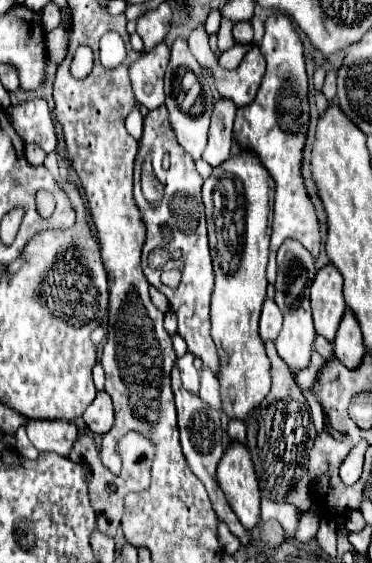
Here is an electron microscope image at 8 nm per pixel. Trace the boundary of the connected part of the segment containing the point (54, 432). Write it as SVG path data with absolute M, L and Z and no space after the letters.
M31 420L27 426L27 436L31 444L43 452L57 452L59 456L69 456L71 446L75 444L79 432L73 422L59 422L59 420L45 420L35 422Z

